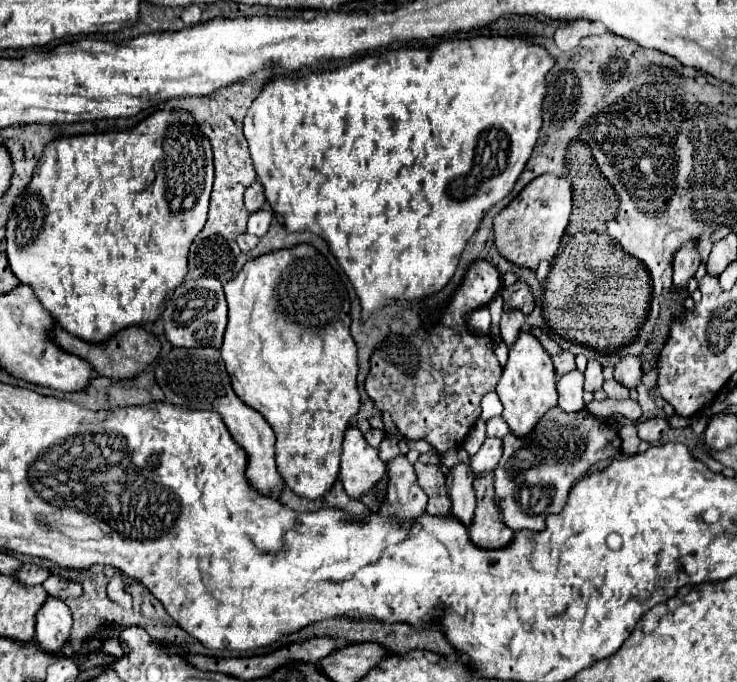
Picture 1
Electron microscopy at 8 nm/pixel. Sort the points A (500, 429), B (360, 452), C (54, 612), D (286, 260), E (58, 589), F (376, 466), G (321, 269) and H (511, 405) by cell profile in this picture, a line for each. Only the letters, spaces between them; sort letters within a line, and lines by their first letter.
A
B F
C
D G
E
H

